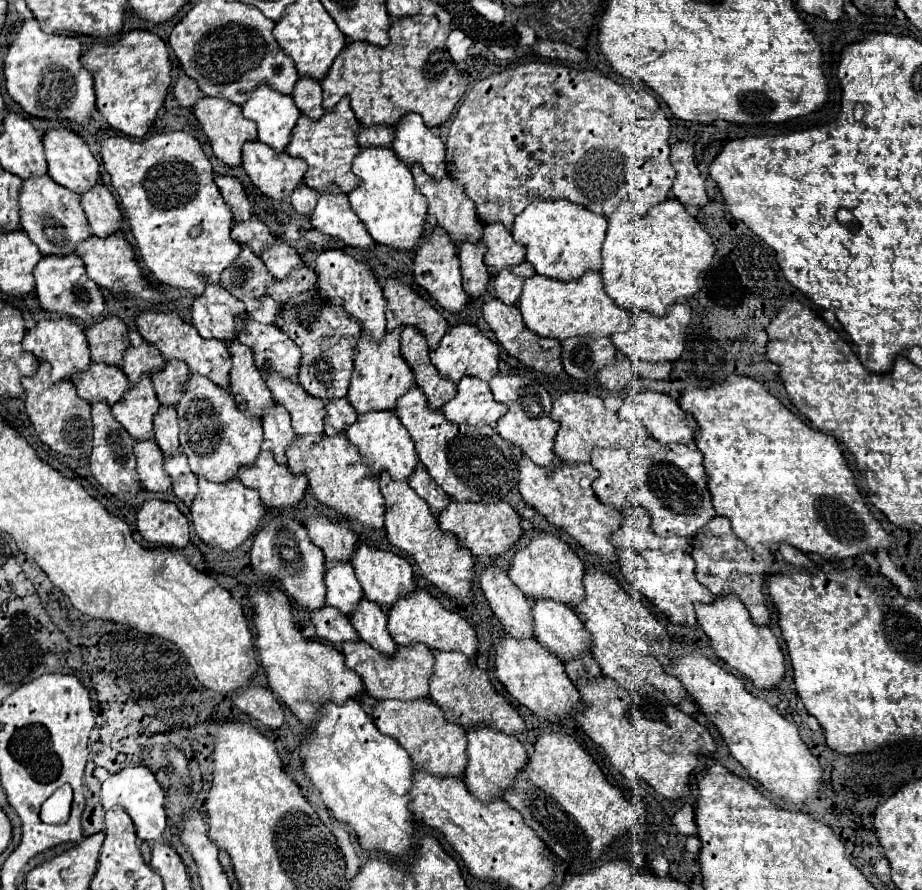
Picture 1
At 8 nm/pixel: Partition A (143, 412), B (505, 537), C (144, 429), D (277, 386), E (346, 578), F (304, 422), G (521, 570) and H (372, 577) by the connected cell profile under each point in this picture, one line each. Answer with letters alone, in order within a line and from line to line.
A C
B
D F
E
G
H

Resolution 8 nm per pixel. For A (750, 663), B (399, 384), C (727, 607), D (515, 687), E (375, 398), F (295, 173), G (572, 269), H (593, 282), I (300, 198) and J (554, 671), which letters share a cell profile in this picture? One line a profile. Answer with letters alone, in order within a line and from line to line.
A C
B E
D J
F
G
H
I

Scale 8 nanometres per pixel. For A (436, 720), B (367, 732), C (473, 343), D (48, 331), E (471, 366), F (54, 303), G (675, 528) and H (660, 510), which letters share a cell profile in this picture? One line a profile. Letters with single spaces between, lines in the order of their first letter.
A
B
C E
D
F
G H

